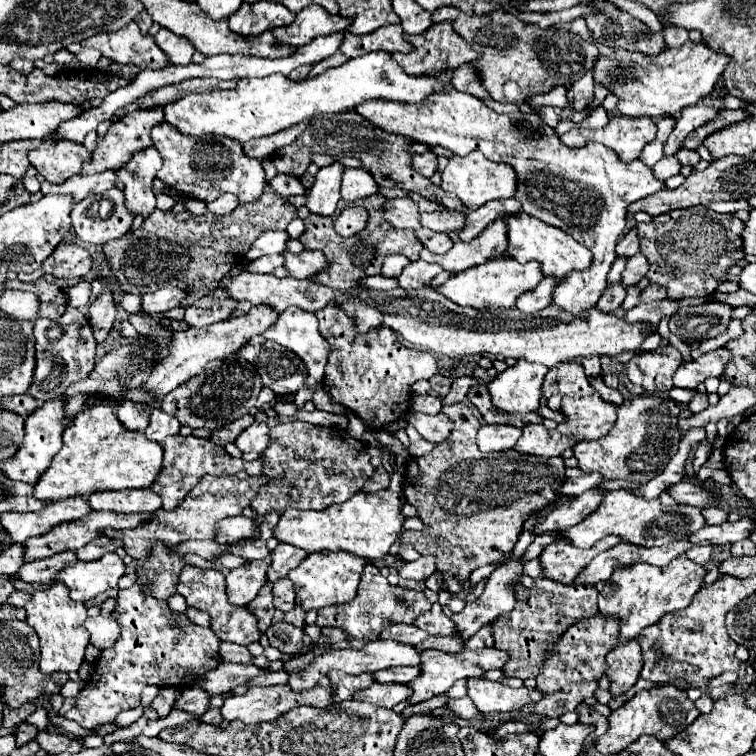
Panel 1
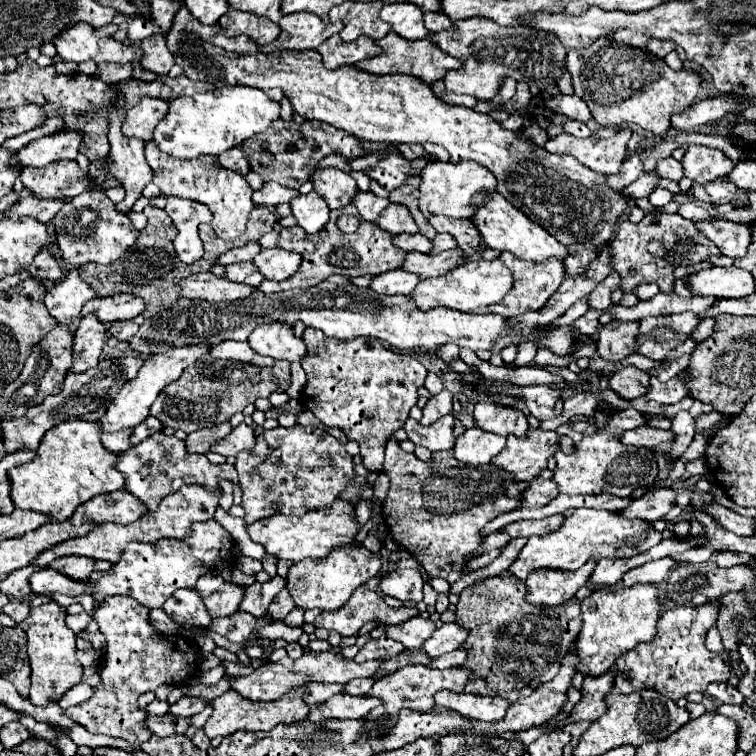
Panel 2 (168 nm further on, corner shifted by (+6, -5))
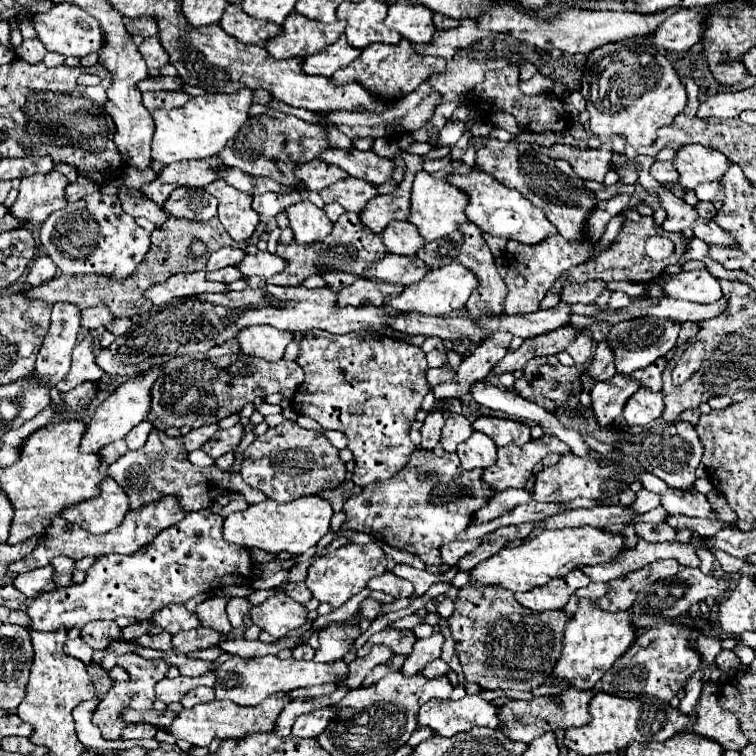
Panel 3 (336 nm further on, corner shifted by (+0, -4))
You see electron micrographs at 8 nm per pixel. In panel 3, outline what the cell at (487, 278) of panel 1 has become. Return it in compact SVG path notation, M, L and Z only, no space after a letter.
M452 262L450 266L436 268L426 274L424 280L406 286L406 290L394 298L386 298L386 304L396 308L396 310L406 310L406 312L420 312L420 314L430 314L430 316L456 316L466 308L466 298L476 290L478 280L474 278L472 270L466 270L460 262Z

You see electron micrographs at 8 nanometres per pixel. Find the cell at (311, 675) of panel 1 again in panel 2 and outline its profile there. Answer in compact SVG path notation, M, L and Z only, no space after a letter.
M308 651L304 653L300 659L290 659L284 657L276 663L266 663L262 667L258 667L252 675L248 677L238 677L230 681L230 689L236 691L238 695L250 699L250 701L276 701L280 699L286 691L290 691L292 687L302 687L304 683L310 681L318 681L318 683L340 683L346 685L348 681L356 679L356 677L370 677L376 669L378 669L380 661L366 661L362 665L358 665L356 661L348 661L342 655L330 653L330 651Z

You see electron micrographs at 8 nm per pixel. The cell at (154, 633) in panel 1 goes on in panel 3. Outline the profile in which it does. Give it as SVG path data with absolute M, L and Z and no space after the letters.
M128 652L124 656L118 658L118 666L122 666L128 672L128 680L124 682L116 682L102 698L102 702L96 706L94 714L92 714L92 722L102 730L102 736L106 740L122 740L122 730L128 726L128 722L124 722L122 718L122 710L124 708L134 708L134 710L150 710L154 704L154 686L158 680L162 680L168 672L170 666L166 666L166 660L148 660L142 658L136 652Z

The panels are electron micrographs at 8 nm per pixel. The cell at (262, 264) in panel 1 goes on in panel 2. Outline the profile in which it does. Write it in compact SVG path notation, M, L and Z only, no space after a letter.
M236 263L236 265L228 265L222 277L236 281L236 283L242 283L254 271L256 271L256 267L252 267L252 263Z

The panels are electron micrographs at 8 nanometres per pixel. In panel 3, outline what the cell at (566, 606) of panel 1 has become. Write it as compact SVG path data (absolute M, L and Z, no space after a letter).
M462 586L458 598L454 600L456 610L448 618L448 626L454 638L454 648L460 658L462 670L468 682L474 682L486 690L536 690L542 684L550 684L554 662L558 662L558 654L562 654L562 634L566 622L574 618L574 614L566 614L564 610L548 610L534 612L516 602L510 590L502 590L502 586Z

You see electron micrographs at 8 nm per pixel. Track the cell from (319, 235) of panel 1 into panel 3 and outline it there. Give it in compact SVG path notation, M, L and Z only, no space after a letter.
M344 212L334 222L332 232L322 242L312 242L306 246L300 246L296 242L290 242L290 244L278 242L278 256L288 262L286 270L268 278L268 280L266 278L246 278L250 288L258 288L264 282L280 284L280 286L300 286L308 276L324 274L330 270L350 272L350 274L362 276L374 262L378 262L386 256L386 246L382 246L382 236L378 236L372 230L366 230L366 226L362 226L358 212Z

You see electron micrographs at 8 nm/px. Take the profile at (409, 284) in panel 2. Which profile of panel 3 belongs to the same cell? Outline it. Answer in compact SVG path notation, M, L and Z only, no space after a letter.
M356 278L354 284L346 286L344 290L338 292L338 304L340 306L362 306L362 304L372 304L372 306L384 306L384 300L388 296L398 296L402 294L406 286L402 284L388 284L388 282L368 282L366 278Z

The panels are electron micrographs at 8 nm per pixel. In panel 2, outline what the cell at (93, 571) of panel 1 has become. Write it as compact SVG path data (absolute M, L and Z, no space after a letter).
M46 567L36 571L30 579L30 589L34 595L50 595L50 593L66 593L70 597L84 595L88 587L82 581L66 579L66 575L60 575L58 571Z

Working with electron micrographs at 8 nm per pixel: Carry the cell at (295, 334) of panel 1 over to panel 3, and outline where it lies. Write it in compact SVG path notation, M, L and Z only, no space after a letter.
M250 326L248 330L242 330L236 340L244 354L278 362L284 358L284 350L294 340L294 334L274 330L272 326Z

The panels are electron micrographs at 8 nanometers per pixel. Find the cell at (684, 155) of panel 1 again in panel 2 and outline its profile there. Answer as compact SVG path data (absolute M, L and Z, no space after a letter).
M666 157L666 159L660 159L658 165L656 165L656 175L658 177L664 177L664 179L672 179L672 181L680 181L682 179L682 169L680 169L680 161L672 159L672 157Z

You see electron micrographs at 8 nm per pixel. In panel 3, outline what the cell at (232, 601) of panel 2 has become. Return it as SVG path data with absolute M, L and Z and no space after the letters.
M212 596L212 598L204 600L202 604L198 604L196 614L198 614L202 626L228 634L232 630L232 624L226 614L226 604L228 604L226 596Z

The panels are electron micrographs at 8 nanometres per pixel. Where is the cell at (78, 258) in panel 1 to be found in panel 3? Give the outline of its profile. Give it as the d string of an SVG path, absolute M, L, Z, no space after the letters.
M38 256L32 262L32 268L30 268L26 282L30 286L40 286L40 284L52 280L54 276L56 276L56 266L54 266L54 262L50 262L50 256Z

